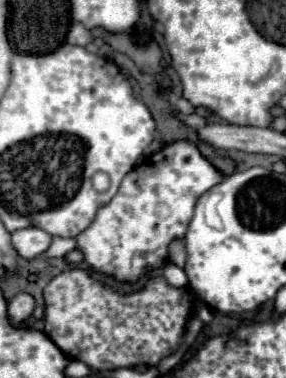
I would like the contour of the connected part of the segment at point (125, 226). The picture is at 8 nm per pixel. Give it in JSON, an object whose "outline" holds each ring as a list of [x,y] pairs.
{"outline":[[[175,141],[171,145],[165,145],[137,169],[125,175],[111,203],[101,207],[101,211],[97,211],[95,221],[77,237],[77,247],[85,253],[85,261],[89,267],[101,273],[109,273],[119,281],[135,281],[147,267],[161,265],[167,259],[167,247],[171,239],[183,237],[187,231],[189,219],[193,217],[195,201],[205,191],[209,191],[209,187],[215,187],[221,179],[223,179],[221,173],[207,159],[201,157],[195,145],[187,141]]]}

